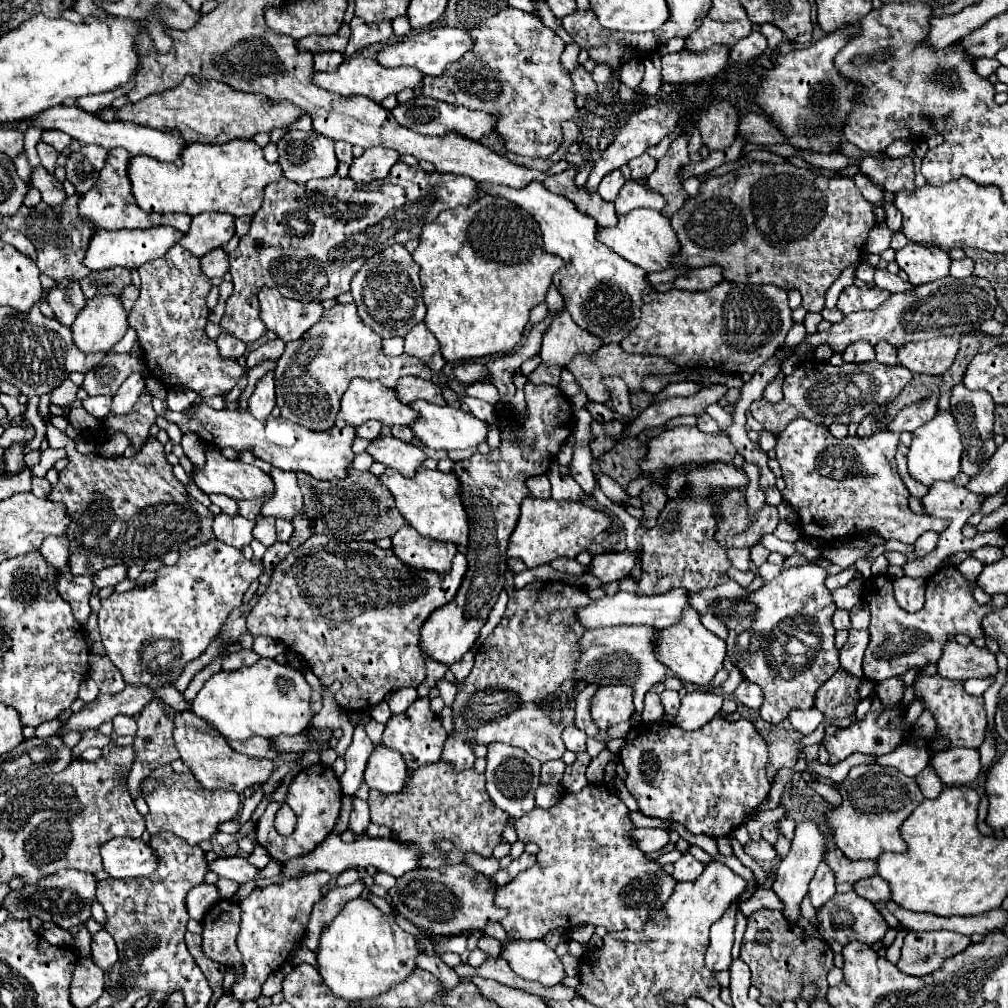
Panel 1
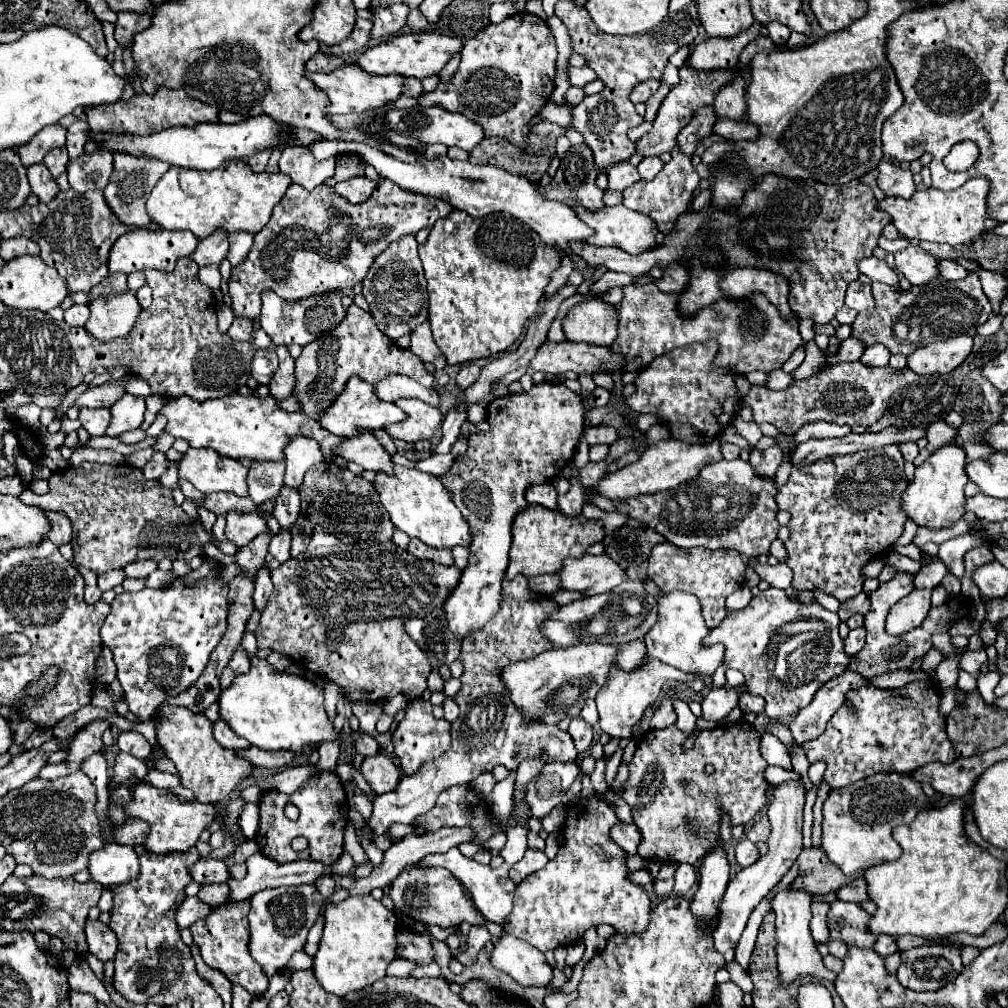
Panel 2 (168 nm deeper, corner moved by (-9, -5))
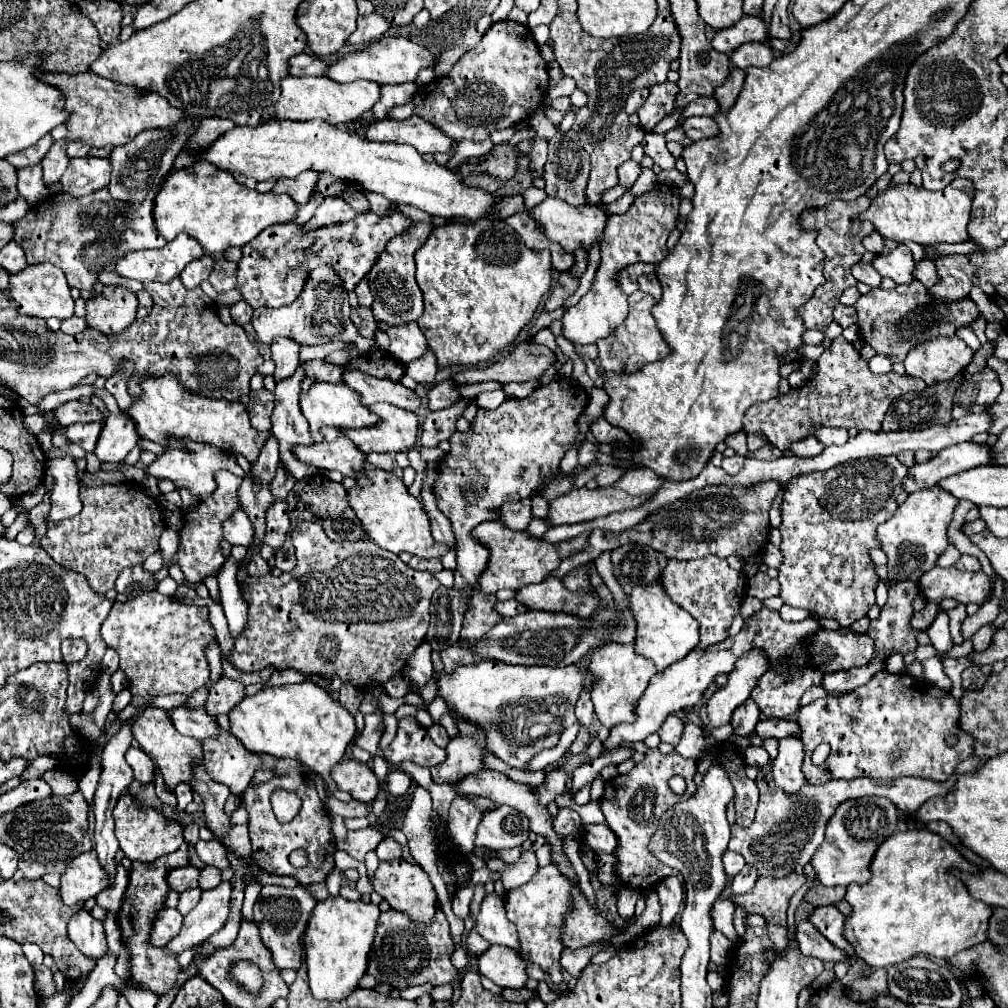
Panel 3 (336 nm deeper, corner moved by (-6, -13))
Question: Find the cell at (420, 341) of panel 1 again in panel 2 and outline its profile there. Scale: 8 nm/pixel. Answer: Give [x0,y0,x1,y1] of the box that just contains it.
[410,323,446,371]

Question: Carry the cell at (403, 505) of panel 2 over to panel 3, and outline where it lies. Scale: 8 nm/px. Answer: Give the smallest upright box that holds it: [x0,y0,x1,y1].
[347,469,449,559]

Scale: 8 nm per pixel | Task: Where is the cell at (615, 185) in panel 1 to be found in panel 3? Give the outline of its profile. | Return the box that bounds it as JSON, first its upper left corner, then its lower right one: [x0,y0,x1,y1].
[619,159,641,187]

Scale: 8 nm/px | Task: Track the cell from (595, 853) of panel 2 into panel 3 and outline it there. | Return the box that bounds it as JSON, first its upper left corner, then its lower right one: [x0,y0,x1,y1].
[505,865,571,985]

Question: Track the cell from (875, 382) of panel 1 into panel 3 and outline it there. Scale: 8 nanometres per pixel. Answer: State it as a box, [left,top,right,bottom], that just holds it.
[743,335,927,451]

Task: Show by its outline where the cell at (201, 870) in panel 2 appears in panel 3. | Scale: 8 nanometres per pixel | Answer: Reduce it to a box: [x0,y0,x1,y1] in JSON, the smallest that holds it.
[167,867,199,893]

